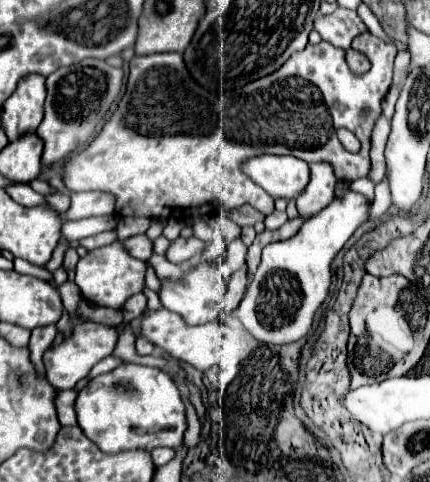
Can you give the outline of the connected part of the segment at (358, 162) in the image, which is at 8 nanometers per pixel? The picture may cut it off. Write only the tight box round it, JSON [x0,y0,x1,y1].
[65,32,397,218]

